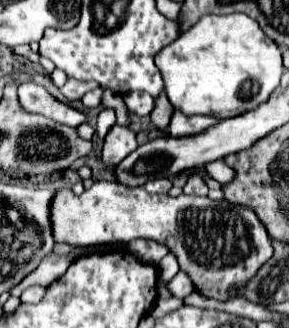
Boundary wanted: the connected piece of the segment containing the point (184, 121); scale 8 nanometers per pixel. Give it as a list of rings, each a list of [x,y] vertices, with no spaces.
[[[175,110],[171,116],[169,134],[177,136],[177,138],[189,136],[189,134],[199,134],[217,122],[219,122],[219,118],[215,118],[215,116],[185,116],[183,112]]]

